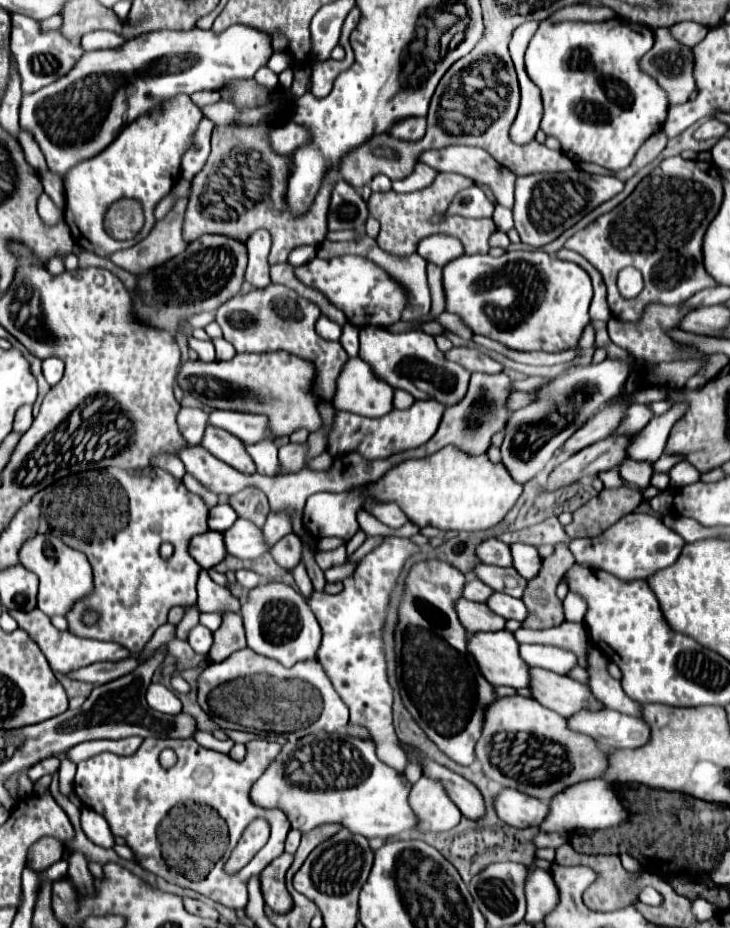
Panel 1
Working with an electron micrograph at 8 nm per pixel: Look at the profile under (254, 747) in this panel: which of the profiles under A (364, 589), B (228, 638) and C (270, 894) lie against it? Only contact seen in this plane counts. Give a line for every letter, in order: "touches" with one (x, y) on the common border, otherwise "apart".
A: apart
B: apart
C: touches (270, 862)

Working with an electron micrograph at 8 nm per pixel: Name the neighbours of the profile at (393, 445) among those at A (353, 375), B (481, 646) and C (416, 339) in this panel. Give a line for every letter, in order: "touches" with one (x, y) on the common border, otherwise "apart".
A: touches (365, 416)
B: apart
C: touches (433, 399)

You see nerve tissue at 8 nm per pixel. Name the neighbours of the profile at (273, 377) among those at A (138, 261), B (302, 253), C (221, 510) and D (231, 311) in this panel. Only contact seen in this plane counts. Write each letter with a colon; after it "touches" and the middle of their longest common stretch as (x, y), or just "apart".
A: apart
B: apart
C: apart
D: touches (295, 356)

